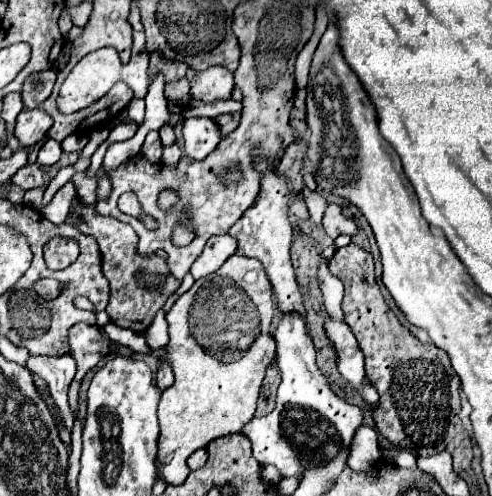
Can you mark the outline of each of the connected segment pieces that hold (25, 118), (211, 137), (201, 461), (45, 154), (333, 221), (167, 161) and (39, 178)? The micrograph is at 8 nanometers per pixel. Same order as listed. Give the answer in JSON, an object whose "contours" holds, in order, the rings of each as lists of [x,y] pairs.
{"contours":[[[[23,109],[17,115],[15,123],[15,137],[21,147],[29,149],[35,147],[53,125],[53,119],[43,109]]],[[[209,117],[183,119],[183,149],[187,157],[205,159],[221,141],[221,127]]],[[[199,449],[199,451],[195,451],[195,453],[187,459],[187,465],[189,465],[191,471],[197,471],[197,469],[201,469],[201,467],[205,465],[205,461],[207,461],[207,453],[205,453],[203,449]]],[[[47,139],[41,149],[39,149],[39,157],[37,157],[37,163],[39,165],[53,165],[57,163],[61,157],[61,145],[55,141],[55,139]]],[[[335,203],[327,207],[327,211],[325,211],[325,215],[323,215],[323,227],[325,227],[327,235],[333,237],[333,239],[335,239],[337,235],[341,235],[341,233],[355,235],[355,233],[359,231],[355,219],[353,219],[353,217],[345,217],[343,211],[341,211],[341,207],[335,205]]],[[[174,143],[171,147],[164,147],[162,153],[162,161],[164,165],[175,169],[182,158],[182,151],[177,145]]],[[[25,165],[21,167],[15,175],[13,175],[13,183],[19,185],[21,189],[33,189],[33,187],[39,187],[39,185],[47,185],[49,179],[43,175],[43,171],[39,169],[39,165]]]]}

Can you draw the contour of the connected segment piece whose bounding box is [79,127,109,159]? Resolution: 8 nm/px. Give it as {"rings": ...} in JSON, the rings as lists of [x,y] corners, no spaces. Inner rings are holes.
{"rings":[[[101,127],[101,129],[91,131],[91,135],[89,135],[89,143],[87,143],[85,149],[79,153],[79,157],[81,157],[81,159],[89,159],[89,157],[93,155],[93,151],[97,149],[97,145],[103,143],[103,141],[107,139],[107,135],[109,135],[109,129],[107,129],[107,127]]]}

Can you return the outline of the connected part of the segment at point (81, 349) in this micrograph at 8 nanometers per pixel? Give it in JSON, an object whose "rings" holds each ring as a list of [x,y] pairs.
{"rings":[[[77,323],[69,329],[69,349],[77,361],[76,374],[69,388],[69,405],[75,419],[79,415],[78,393],[83,377],[99,363],[99,359],[105,355],[105,349],[109,349],[109,343],[109,337],[97,325]]]}

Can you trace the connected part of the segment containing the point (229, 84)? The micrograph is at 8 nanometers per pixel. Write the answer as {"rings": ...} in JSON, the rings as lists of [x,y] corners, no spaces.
{"rings":[[[209,67],[205,71],[195,73],[193,81],[191,81],[191,95],[195,95],[195,99],[211,103],[211,101],[219,101],[219,99],[229,99],[231,91],[233,91],[233,73],[227,71],[225,67]]]}

